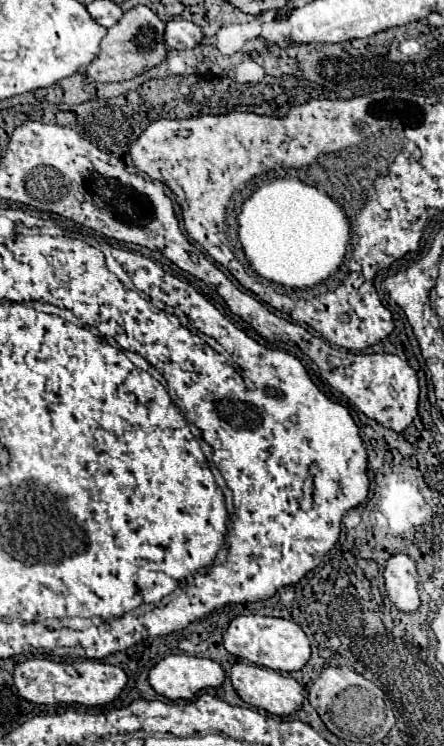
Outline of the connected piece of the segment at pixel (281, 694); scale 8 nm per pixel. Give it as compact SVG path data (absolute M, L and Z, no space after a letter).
M235 663L231 669L231 683L237 691L237 695L259 709L265 709L271 715L293 715L299 711L303 703L303 687L293 679L293 677L283 677L281 673L249 663Z

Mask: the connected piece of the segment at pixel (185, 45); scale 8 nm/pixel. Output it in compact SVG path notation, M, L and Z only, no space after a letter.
M179 19L179 21L169 21L167 23L165 39L167 39L167 45L171 49L189 49L189 47L201 45L205 35L203 35L201 27L195 25L193 21Z

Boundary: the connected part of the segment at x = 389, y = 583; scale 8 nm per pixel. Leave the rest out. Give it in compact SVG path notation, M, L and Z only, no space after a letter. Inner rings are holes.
M397 553L391 555L385 571L385 587L389 599L403 611L415 611L419 607L419 593L417 593L417 567L415 561L405 555Z

